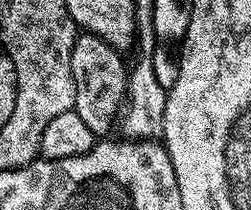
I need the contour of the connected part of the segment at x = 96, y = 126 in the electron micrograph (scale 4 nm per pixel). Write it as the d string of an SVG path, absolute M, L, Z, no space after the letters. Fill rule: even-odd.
M78 33L73 46L71 69L75 87L74 112L93 130L96 138L103 138L111 126L116 125L121 107L127 94L128 65L123 65L124 57L113 46L91 33Z

